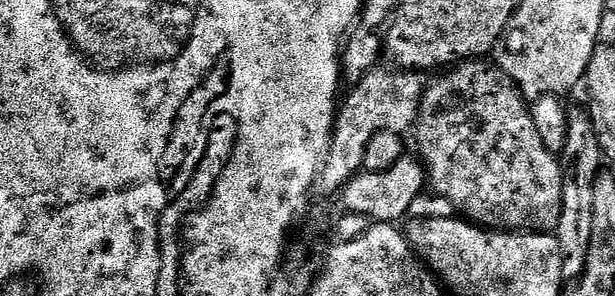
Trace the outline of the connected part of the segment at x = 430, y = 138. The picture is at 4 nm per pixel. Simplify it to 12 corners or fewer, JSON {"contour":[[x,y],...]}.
{"contour":[[485,62],[430,83],[417,152],[454,213],[553,234],[561,162]]}

